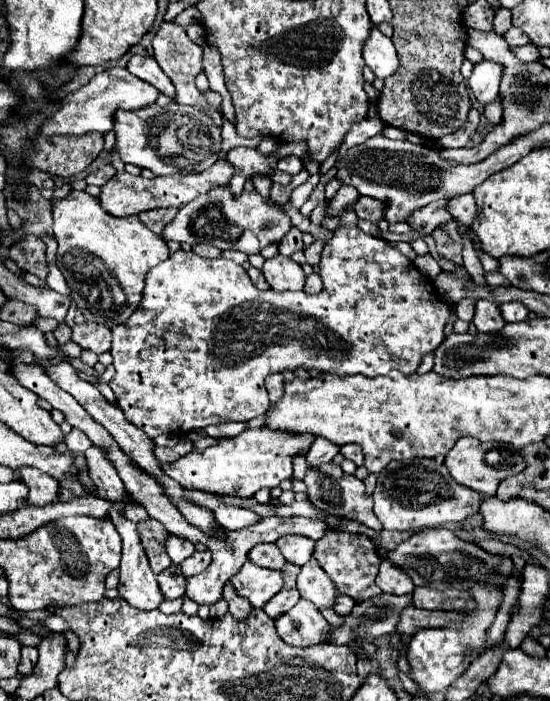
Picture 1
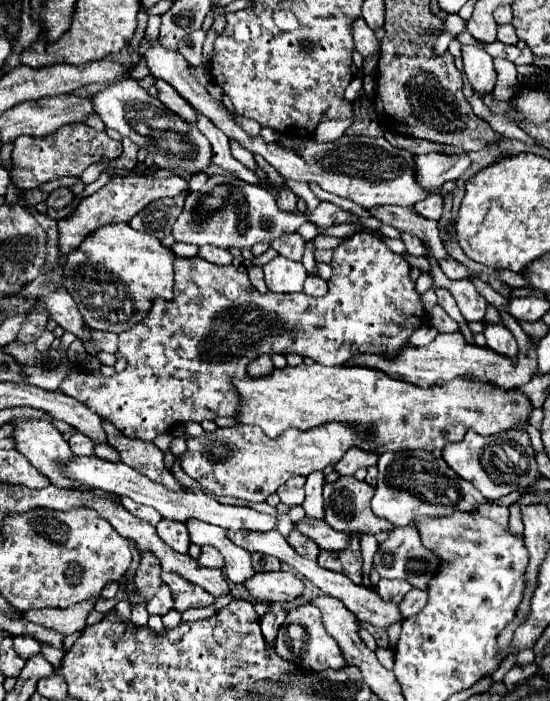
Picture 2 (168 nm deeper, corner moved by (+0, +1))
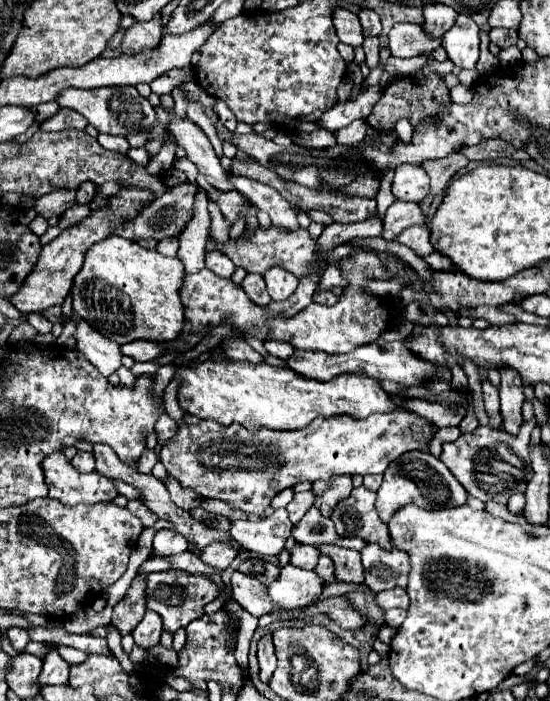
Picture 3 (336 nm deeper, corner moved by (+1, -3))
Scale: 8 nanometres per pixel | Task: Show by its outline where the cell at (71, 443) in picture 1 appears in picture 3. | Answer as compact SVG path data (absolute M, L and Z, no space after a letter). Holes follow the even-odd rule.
M77 451L77 455L73 457L71 465L73 465L79 473L91 473L91 471L95 471L95 457L93 457L91 453Z

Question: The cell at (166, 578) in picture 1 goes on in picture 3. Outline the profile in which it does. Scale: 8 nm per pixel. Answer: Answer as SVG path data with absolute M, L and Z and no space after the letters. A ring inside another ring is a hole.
M145 613L143 621L137 625L137 629L131 633L135 639L135 645L141 647L143 651L151 651L155 645L159 645L161 637L161 617L157 613Z

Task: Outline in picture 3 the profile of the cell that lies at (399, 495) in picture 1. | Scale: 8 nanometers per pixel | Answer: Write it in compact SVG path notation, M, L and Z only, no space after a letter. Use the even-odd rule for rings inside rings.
M413 451L401 455L383 475L383 483L377 491L377 513L381 521L389 521L389 517L401 509L401 505L415 503L423 509L443 509L443 507L459 507L467 501L467 491L463 485L451 475L451 471L431 453L427 451Z

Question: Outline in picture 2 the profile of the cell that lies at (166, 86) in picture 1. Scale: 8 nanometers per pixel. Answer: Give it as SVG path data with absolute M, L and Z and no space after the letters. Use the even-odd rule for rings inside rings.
M154 79L154 87L158 89L158 99L174 113L180 113L180 117L188 119L188 121L194 121L194 109L190 107L190 103L182 97L178 97L180 93L170 85L166 83L164 79Z

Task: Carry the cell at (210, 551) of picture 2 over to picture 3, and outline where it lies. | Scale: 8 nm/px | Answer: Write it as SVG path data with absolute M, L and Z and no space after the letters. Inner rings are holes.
M213 541L203 549L201 561L219 571L225 571L237 555L239 555L239 547L233 541Z

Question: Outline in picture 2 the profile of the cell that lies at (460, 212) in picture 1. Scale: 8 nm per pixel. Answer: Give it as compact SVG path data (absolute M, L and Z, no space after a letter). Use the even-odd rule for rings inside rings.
M428 197L426 201L420 201L414 207L416 207L416 211L422 217L428 217L428 219L436 219L438 221L442 217L442 211L444 211L444 199L442 197Z

